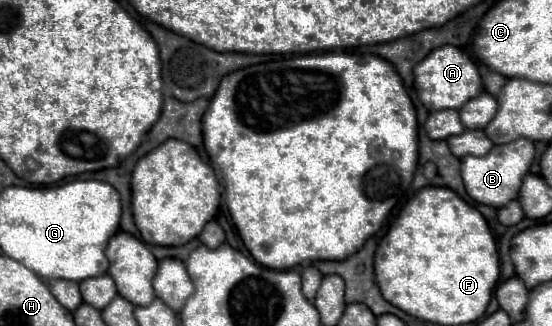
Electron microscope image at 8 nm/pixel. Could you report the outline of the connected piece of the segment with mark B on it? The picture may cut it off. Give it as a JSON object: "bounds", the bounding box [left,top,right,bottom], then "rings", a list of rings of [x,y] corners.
{"bounds":[462,138,534,208],"rings":[[[518,138],[510,144],[494,146],[486,156],[462,158],[462,180],[464,180],[466,192],[470,194],[472,200],[476,200],[480,204],[488,204],[494,208],[504,206],[506,202],[510,202],[518,196],[522,178],[528,172],[532,158],[534,158],[534,144],[528,138]]]}

